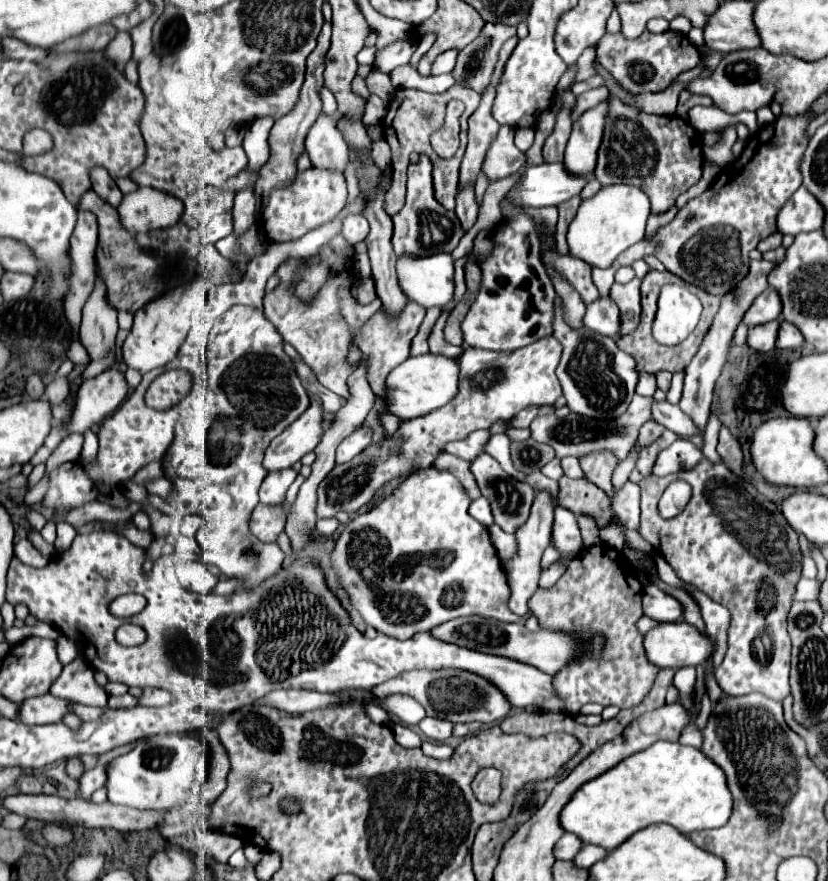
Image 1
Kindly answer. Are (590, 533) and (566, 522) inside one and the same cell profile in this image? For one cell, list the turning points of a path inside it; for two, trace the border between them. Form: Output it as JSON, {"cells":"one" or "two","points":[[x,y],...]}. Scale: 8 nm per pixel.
{"cells":"two","points":[[577,516],[577,520],[581,529],[581,536],[583,539],[584,548]]}

